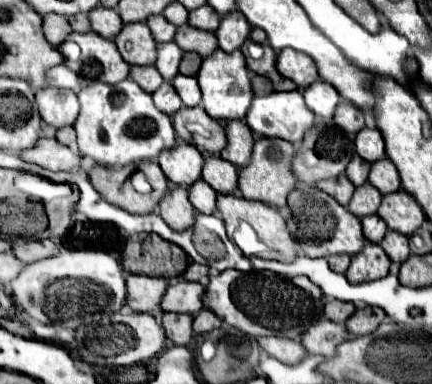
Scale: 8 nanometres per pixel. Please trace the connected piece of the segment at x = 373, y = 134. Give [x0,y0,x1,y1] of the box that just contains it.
[356,127,386,163]

